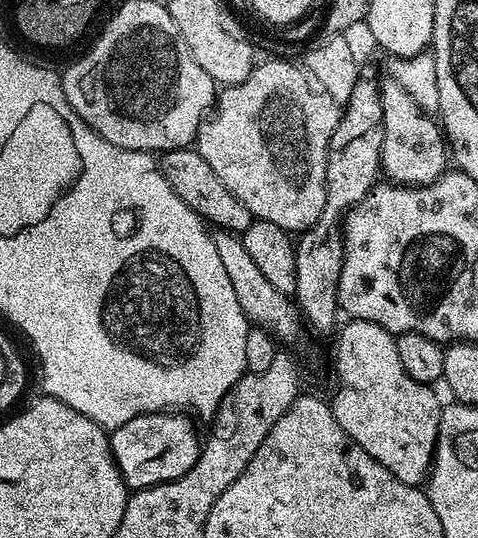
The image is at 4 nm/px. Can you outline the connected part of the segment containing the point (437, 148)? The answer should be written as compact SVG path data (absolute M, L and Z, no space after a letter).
M397 81L389 82L381 84L384 109L382 171L387 180L399 185L424 187L448 169L448 144L441 126L430 120L431 116L422 110L422 106Z

